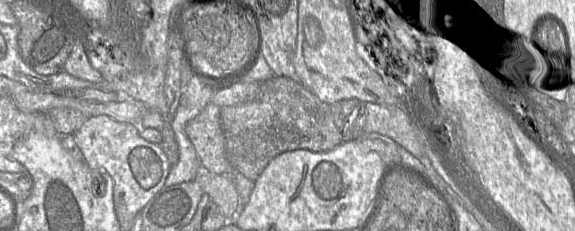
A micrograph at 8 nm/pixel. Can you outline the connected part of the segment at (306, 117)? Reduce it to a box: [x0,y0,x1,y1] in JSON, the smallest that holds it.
[221,76,343,182]

